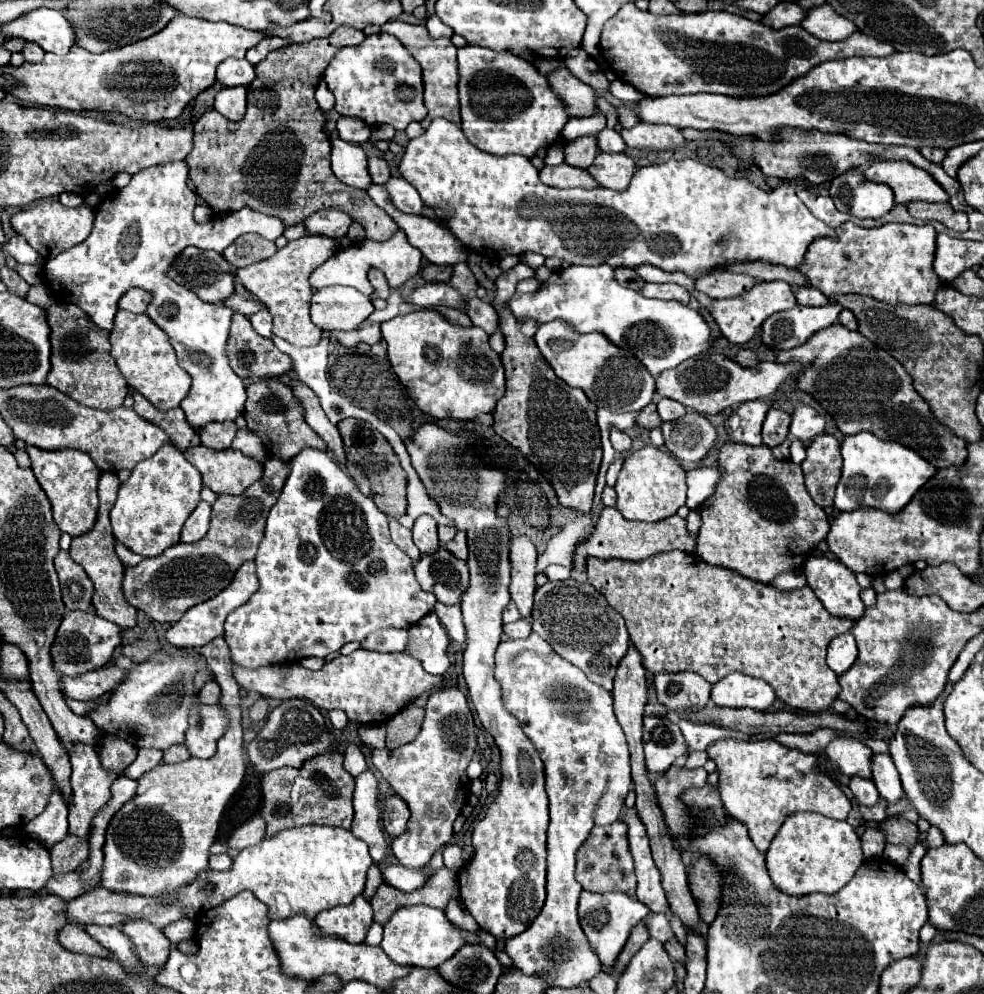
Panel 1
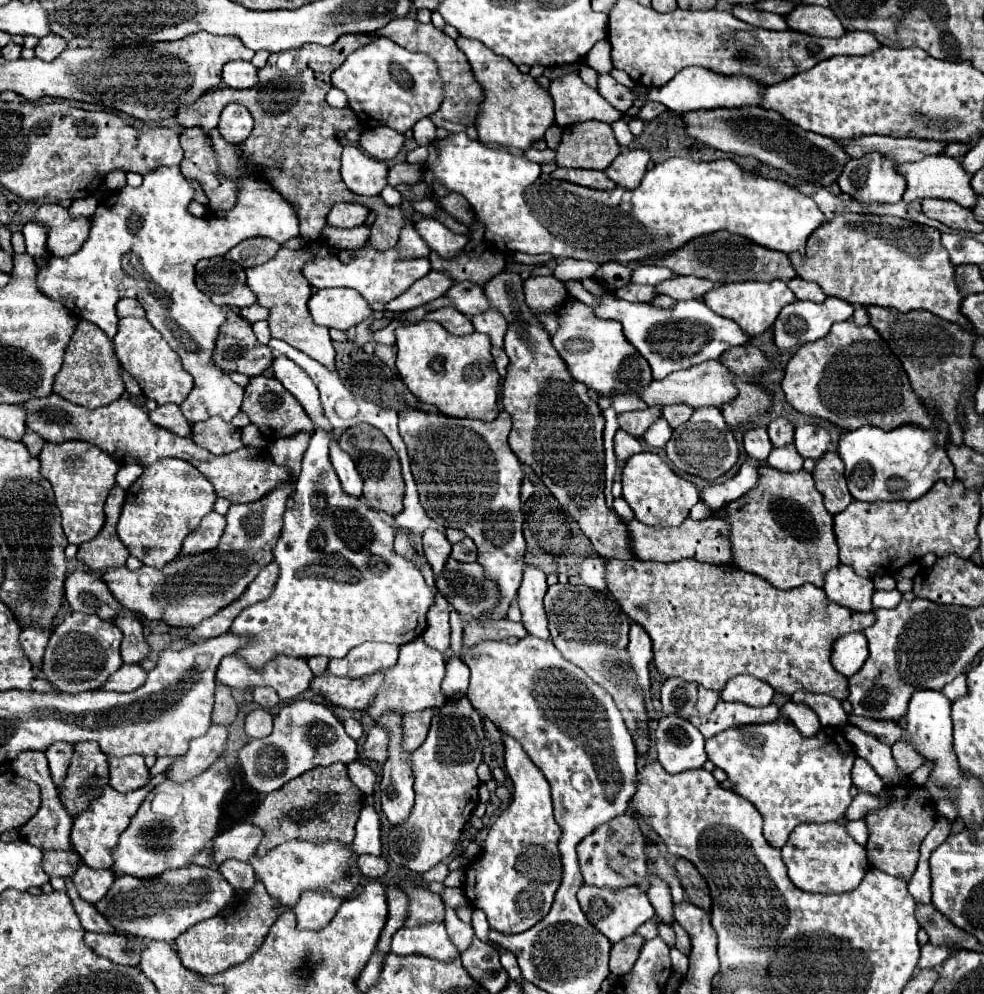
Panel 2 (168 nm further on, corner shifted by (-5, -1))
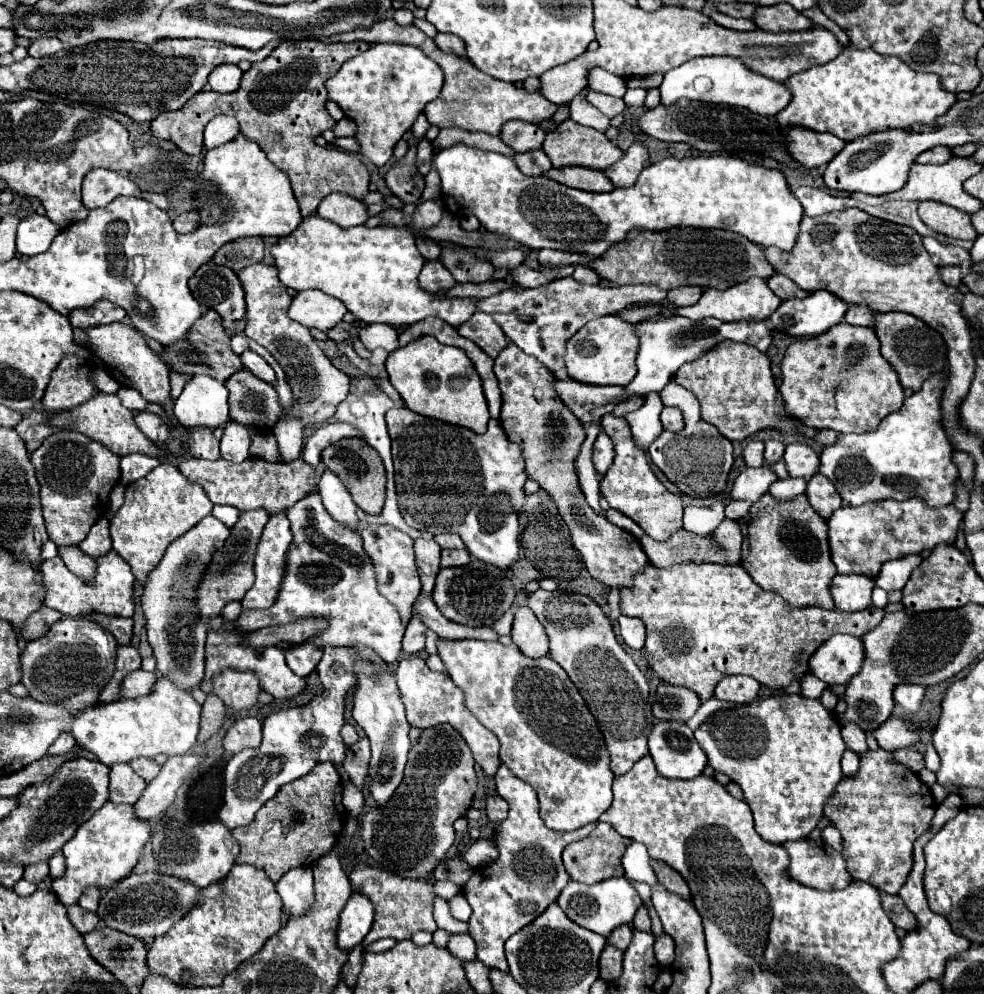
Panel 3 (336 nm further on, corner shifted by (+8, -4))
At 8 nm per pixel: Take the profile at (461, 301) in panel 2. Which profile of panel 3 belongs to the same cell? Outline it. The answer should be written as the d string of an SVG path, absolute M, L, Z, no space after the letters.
M561 278L531 290L505 290L491 298L477 300L477 310L493 314L495 322L501 324L505 336L515 342L523 352L535 356L551 372L563 368L565 340L569 340L583 324L595 316L615 314L619 310L643 304L657 304L667 298L667 290L655 284L629 284L629 286L583 286L573 278Z

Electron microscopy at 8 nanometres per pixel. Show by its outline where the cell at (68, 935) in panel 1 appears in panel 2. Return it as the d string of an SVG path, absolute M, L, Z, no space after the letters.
M86 933L86 945L90 945L100 957L106 957L120 965L138 967L140 955L144 951L144 941L132 935L118 935L118 933Z

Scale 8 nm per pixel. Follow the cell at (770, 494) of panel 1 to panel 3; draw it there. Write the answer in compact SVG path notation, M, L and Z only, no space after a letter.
M765 492L751 506L749 514L737 522L743 534L741 566L763 590L779 592L791 606L797 608L833 608L829 586L837 570L829 554L827 524L811 508L805 494L791 500L775 500L769 492Z

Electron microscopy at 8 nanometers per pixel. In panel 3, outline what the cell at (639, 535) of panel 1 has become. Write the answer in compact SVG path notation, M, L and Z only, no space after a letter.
M725 518L711 536L699 536L687 530L677 530L671 540L659 542L659 540L651 540L651 536L641 536L639 544L643 548L643 552L649 558L649 564L659 566L659 568L667 568L673 564L683 564L683 562L693 562L693 564L703 564L703 562L713 562L713 564L739 564L739 552L741 552L741 528L735 520Z

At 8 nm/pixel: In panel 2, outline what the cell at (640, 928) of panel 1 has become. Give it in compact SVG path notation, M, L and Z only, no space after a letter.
M630 935L630 937L624 937L622 941L614 943L612 951L610 951L610 973L616 977L626 975L632 969L632 965L636 963L642 943L644 943L644 939L640 935Z

